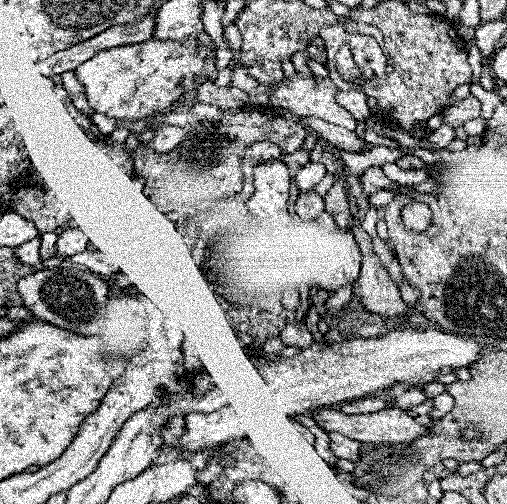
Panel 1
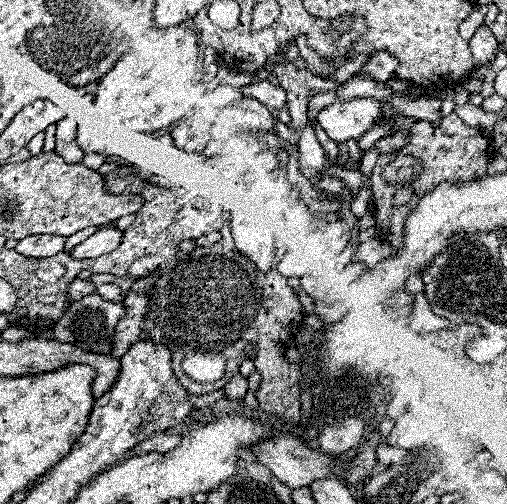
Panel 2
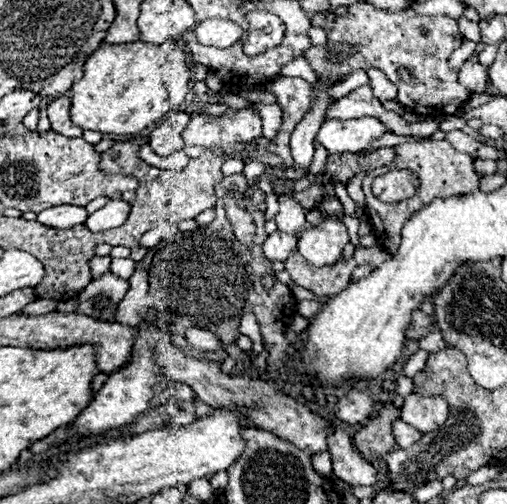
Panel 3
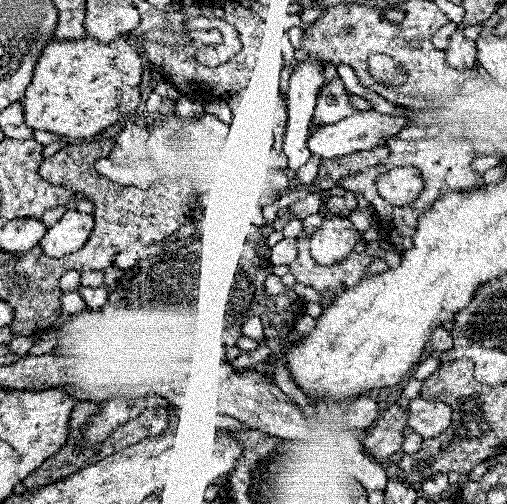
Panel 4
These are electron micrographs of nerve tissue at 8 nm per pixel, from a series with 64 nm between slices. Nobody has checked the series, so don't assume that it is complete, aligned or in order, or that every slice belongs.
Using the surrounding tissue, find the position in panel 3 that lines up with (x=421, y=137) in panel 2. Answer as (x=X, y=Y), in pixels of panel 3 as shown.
(x=414, y=159)

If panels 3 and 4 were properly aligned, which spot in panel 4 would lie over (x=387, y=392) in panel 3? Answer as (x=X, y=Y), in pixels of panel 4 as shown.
(x=396, y=396)

